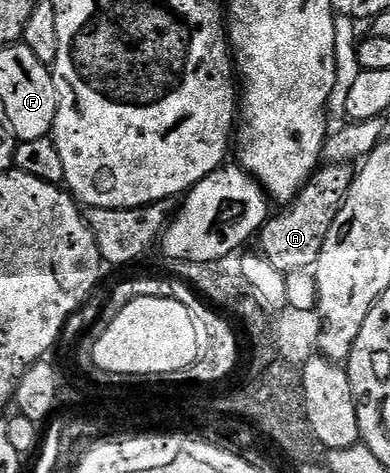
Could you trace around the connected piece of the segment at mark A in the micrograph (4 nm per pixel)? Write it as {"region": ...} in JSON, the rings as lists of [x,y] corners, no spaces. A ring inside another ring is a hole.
{"region":[[[325,163],[318,168],[301,190],[300,195],[288,206],[286,213],[270,216],[259,234],[260,252],[279,271],[286,275],[300,273],[314,268],[325,246],[327,235],[341,210],[341,204],[347,199],[353,185],[355,169],[349,163]]]}

